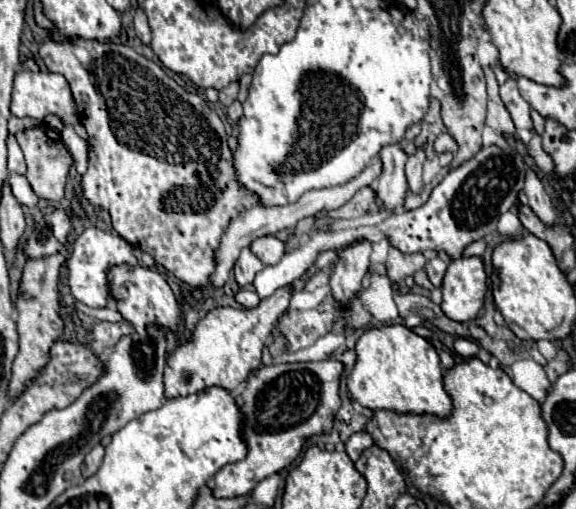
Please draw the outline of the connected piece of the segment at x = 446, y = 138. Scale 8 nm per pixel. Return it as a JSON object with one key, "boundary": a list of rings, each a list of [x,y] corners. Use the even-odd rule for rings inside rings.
{"boundary":[[[442,133],[442,135],[438,135],[438,139],[434,141],[434,151],[440,155],[440,153],[446,153],[446,151],[450,151],[450,153],[456,153],[456,141],[448,135],[448,133]]]}

